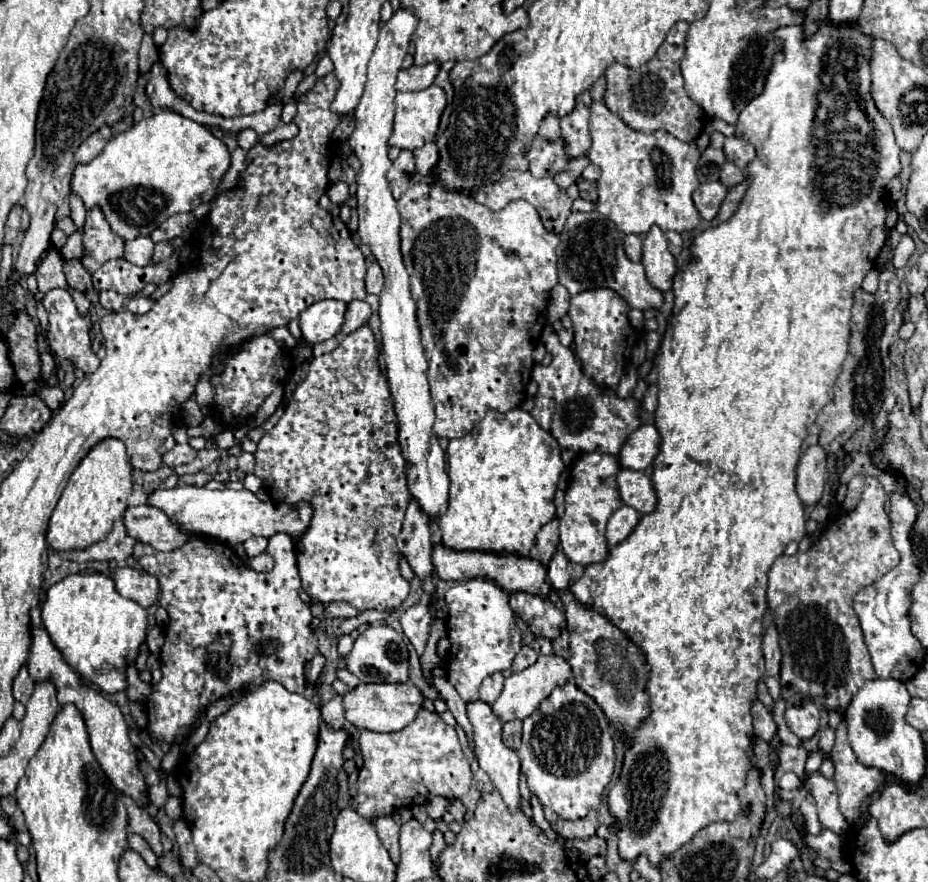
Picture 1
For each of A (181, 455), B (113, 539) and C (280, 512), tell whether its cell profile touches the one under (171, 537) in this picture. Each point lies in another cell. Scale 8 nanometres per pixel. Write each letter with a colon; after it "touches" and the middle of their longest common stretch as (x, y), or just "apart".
A: apart
B: touches (127, 530)
C: touches (170, 518)

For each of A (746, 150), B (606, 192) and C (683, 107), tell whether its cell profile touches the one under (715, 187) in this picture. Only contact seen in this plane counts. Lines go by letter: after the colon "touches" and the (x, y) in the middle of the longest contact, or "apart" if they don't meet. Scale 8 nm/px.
A: apart
B: touches (694, 204)
C: apart

